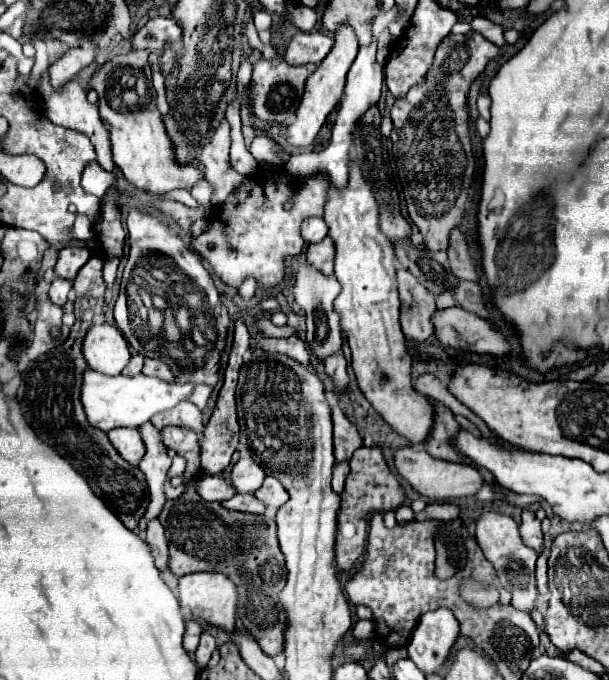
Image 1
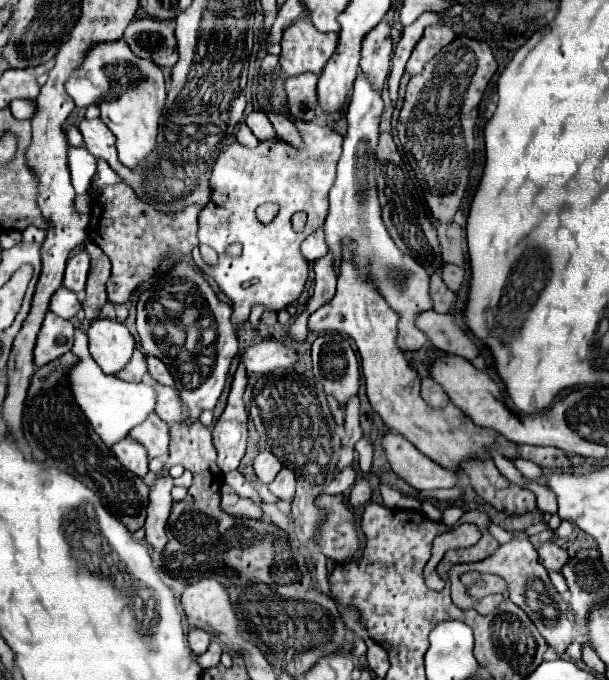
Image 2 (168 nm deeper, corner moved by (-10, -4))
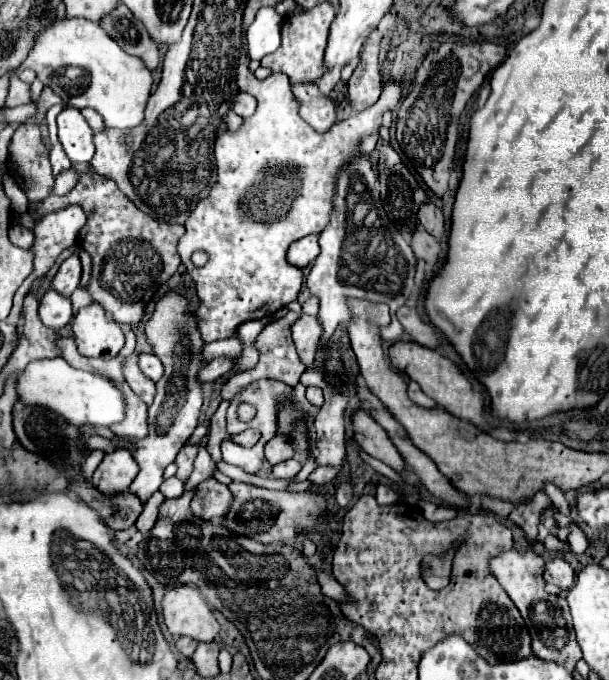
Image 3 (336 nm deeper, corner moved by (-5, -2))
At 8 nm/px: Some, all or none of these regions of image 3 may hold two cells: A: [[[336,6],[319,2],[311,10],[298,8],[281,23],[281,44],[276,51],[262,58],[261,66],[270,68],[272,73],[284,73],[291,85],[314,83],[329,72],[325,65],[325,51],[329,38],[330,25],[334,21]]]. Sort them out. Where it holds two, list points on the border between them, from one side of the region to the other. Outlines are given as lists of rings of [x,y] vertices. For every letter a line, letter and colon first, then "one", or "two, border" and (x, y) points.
A: one

